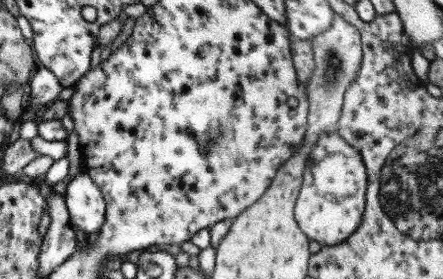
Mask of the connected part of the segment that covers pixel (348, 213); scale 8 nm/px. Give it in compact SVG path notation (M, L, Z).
M338 132L321 133L307 156L301 195L296 199L298 226L310 240L323 245L339 245L351 237L363 221L368 185L362 155L343 140Z

